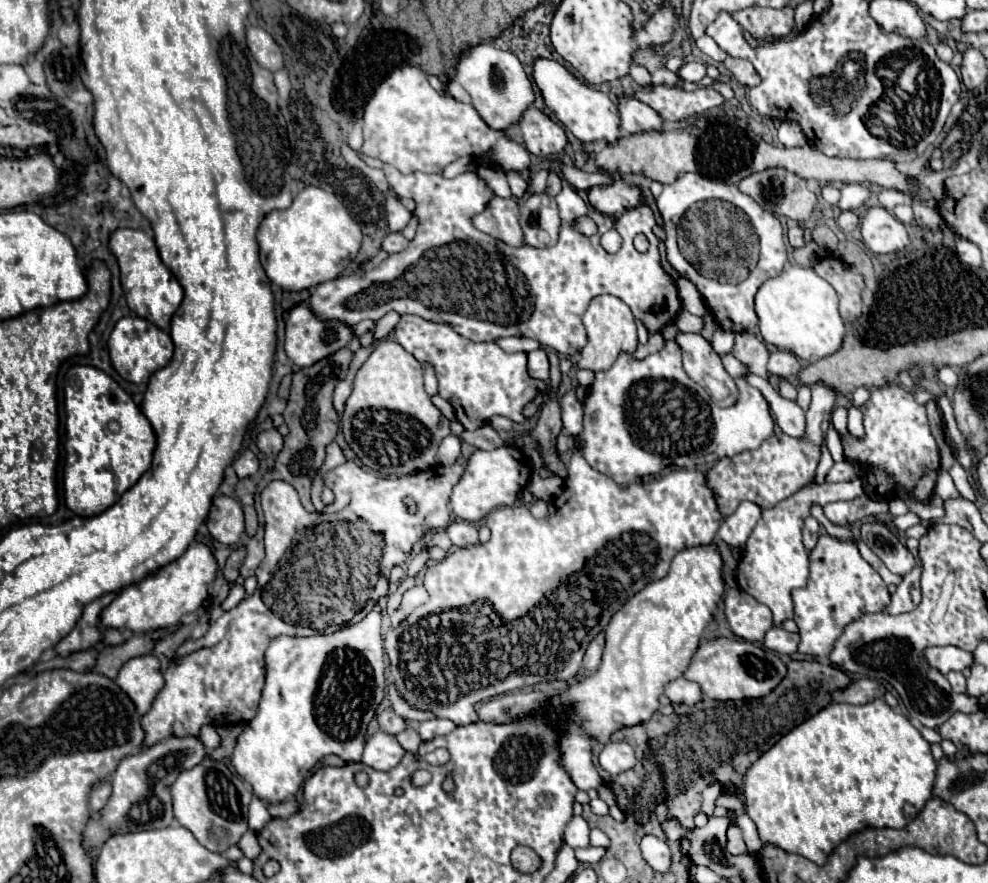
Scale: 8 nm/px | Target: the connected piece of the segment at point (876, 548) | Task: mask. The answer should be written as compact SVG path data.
M865 522L859 530L861 540L885 562L891 572L905 576L915 566L913 554L883 522Z

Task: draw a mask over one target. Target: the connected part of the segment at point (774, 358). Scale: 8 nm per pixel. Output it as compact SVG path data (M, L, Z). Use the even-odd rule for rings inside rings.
M773 350L767 370L775 376L797 376L801 372L801 364L797 356L789 350Z

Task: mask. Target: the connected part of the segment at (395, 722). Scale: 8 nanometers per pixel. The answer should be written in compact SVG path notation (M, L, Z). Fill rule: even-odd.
M385 710L377 716L379 720L379 728L385 732L385 734L391 734L391 736L397 736L399 732L403 732L407 726L405 726L405 720L399 718L393 710Z

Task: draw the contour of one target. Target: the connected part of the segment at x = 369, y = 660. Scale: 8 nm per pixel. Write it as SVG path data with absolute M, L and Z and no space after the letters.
M371 610L361 622L345 626L333 634L317 634L309 638L277 636L267 652L267 678L259 700L259 710L237 738L231 762L241 778L253 786L253 794L265 802L283 802L299 790L323 756L335 754L347 764L359 762L365 746L367 724L375 716L385 690L385 660L381 638L381 610Z

